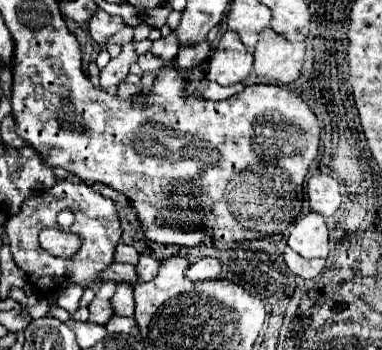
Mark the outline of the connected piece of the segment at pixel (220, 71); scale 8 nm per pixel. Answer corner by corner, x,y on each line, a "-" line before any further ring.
225,31
209,61
209,79
219,85
243,81
253,69
253,53
239,41
237,33

